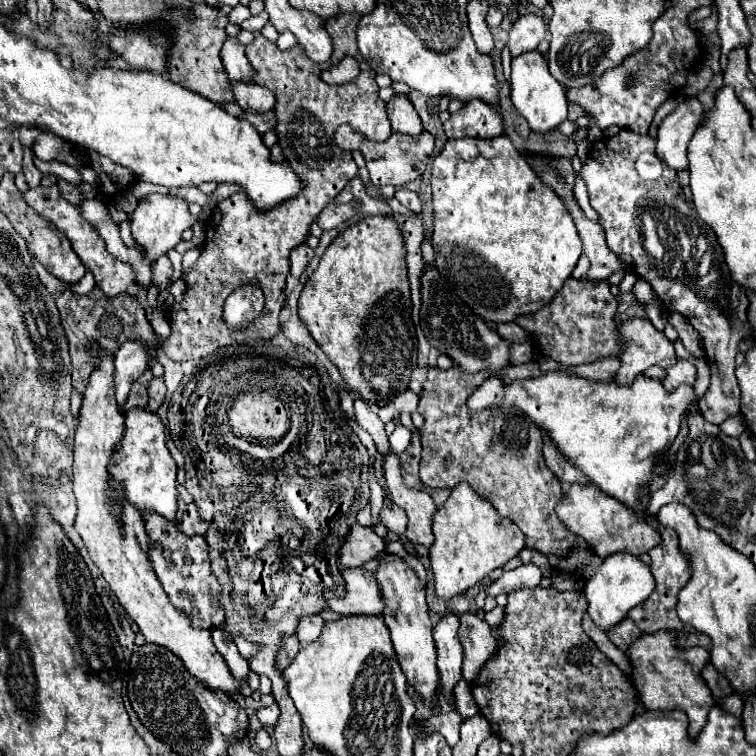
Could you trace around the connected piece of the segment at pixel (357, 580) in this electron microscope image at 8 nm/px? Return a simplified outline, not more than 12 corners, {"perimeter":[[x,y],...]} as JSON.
{"perimeter":[[364,568],[342,570],[346,596],[330,598],[340,616],[380,616],[380,584]]}

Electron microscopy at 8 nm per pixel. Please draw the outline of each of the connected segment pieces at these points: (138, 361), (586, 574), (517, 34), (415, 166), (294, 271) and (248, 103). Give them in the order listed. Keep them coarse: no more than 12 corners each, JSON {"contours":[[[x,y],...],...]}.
{"contours":[[[140,340],[120,346],[114,356],[114,392],[124,408],[130,386],[148,368]],[[428,368],[420,480],[460,482],[554,570],[600,568],[556,506],[542,432],[516,410],[472,412],[484,374]],[[534,14],[518,16],[508,36],[510,56],[534,50],[546,24]],[[342,124],[336,146],[362,152],[370,180],[402,186],[420,178],[434,136],[394,132],[376,142]],[[306,242],[290,254],[290,274],[300,276],[314,256]],[[232,82],[244,112],[274,110],[276,96],[264,86]]]}

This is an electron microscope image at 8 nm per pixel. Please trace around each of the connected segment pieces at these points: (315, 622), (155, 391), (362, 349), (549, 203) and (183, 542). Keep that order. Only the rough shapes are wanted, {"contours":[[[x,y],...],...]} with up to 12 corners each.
{"contours":[[[302,616],[298,640],[310,644],[324,630],[322,616]],[[152,378],[148,410],[156,412],[166,396],[164,380]],[[398,224],[334,238],[298,316],[348,390],[408,390],[416,330]],[[508,136],[432,162],[440,274],[480,318],[538,312],[582,240]],[[156,512],[142,514],[148,558],[192,628],[214,630],[208,544]]]}

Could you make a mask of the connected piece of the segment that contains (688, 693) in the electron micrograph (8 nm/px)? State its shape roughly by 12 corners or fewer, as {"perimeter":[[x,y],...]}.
{"perimeter":[[646,634],[628,656],[646,711],[682,710],[696,738],[716,706],[710,652]]}

